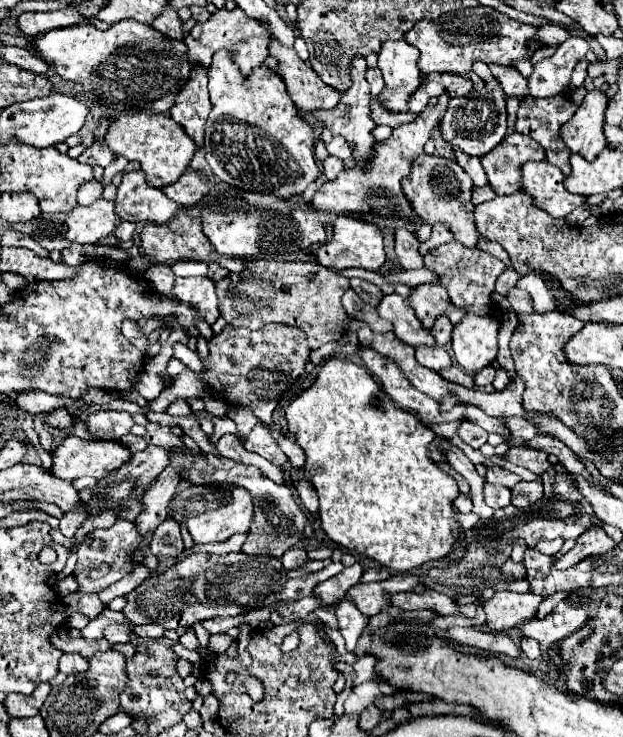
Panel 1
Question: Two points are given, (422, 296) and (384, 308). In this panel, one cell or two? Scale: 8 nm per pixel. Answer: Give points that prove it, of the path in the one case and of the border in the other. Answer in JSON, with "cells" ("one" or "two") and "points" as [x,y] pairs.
{"cells":"two","points":[[408,298],[408,302],[413,307],[417,319],[421,321],[421,325],[425,329],[430,330]]}

